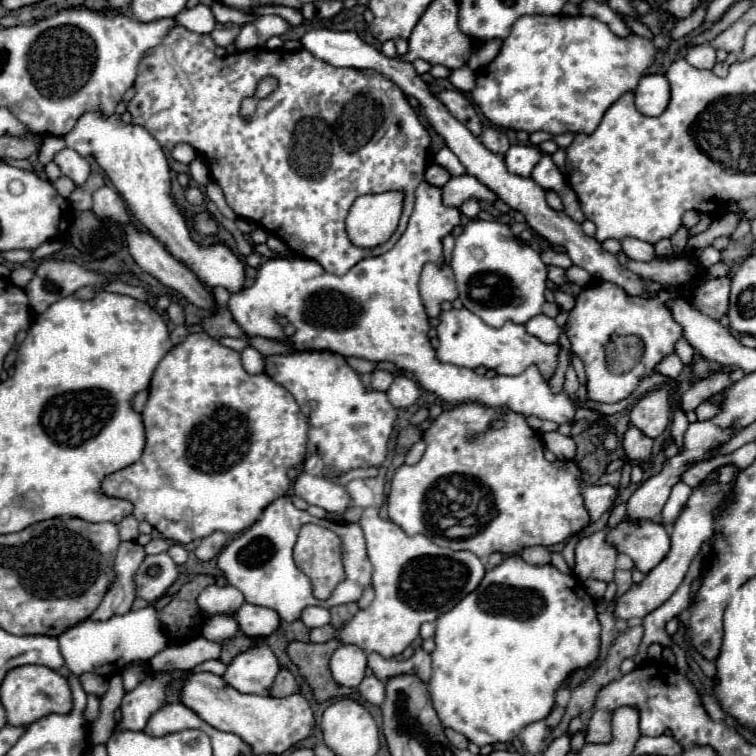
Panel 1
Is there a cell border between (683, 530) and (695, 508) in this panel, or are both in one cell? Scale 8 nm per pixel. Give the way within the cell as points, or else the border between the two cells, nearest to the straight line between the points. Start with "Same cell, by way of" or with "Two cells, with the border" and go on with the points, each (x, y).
Same cell, by way of (687, 519)

